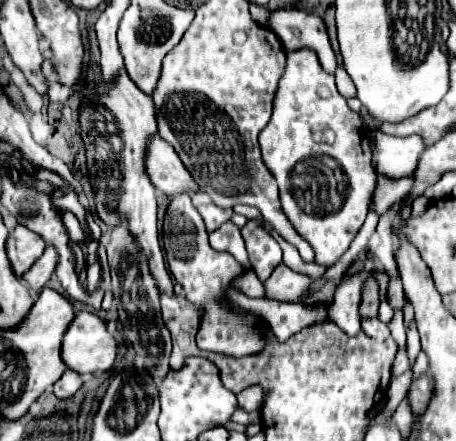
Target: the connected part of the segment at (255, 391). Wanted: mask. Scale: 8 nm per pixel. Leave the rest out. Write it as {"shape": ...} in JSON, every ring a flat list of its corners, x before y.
{"shape":[[253,385,236,395,238,406,250,413,258,410,263,404,263,390,259,385]]}

